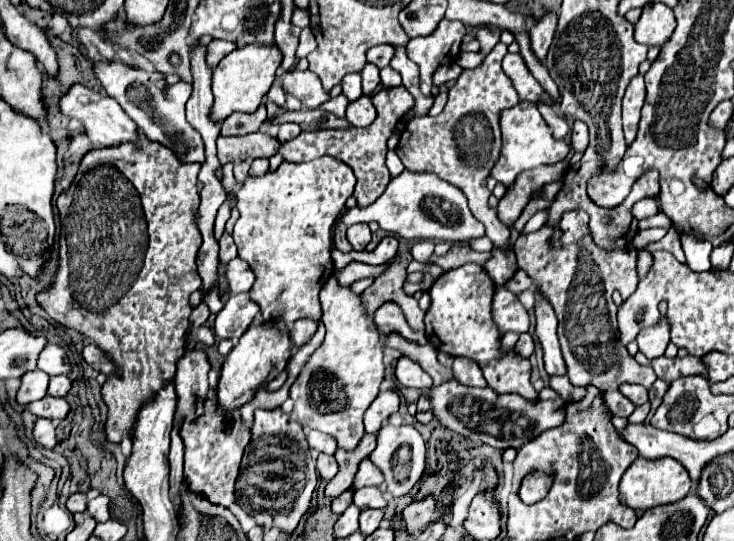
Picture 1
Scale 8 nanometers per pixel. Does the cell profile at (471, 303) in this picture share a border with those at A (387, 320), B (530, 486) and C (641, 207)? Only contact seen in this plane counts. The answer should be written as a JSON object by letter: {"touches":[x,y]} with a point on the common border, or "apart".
{"A":{"touches":[426,336]},"B":"apart","C":"apart"}

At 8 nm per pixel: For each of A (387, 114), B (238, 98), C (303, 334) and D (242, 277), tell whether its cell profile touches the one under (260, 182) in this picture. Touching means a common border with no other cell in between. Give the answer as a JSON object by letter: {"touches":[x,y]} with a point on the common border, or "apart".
{"A":{"touches":[332,157]},"B":"apart","C":{"touches":[304,318]},"D":{"touches":[250,269]}}

